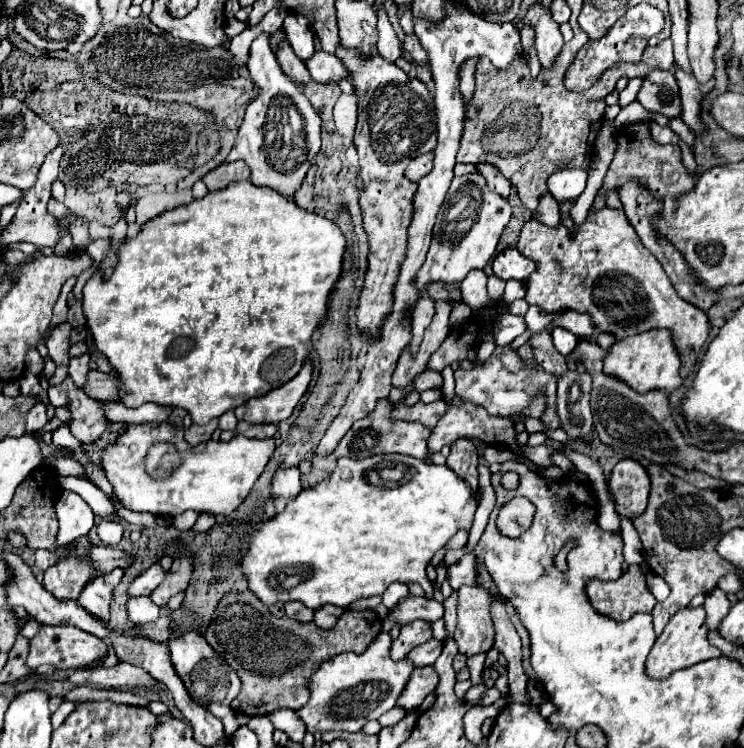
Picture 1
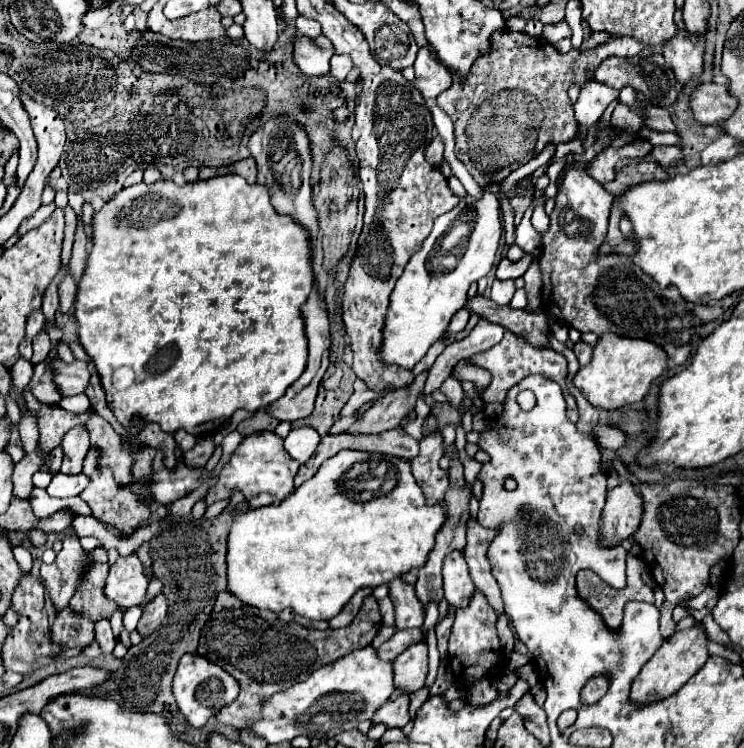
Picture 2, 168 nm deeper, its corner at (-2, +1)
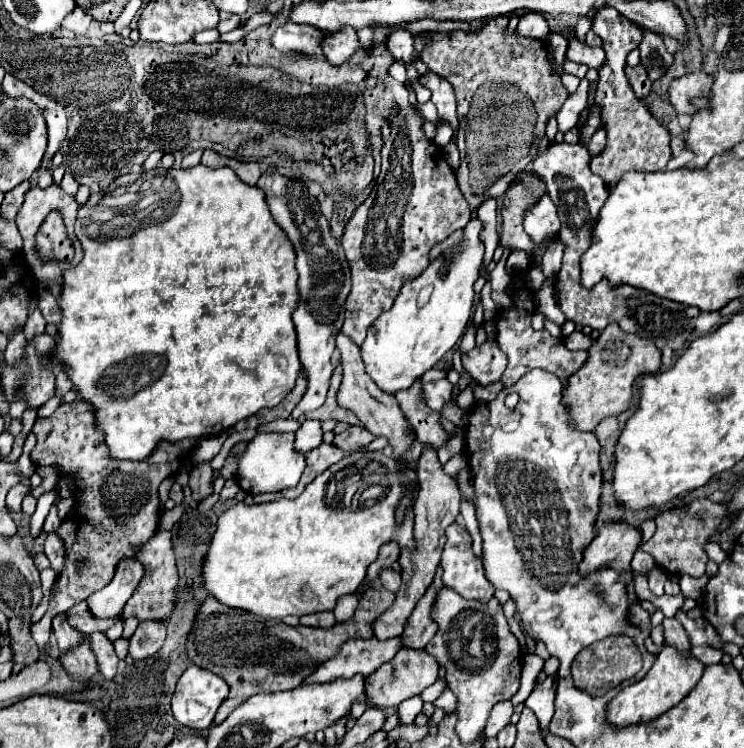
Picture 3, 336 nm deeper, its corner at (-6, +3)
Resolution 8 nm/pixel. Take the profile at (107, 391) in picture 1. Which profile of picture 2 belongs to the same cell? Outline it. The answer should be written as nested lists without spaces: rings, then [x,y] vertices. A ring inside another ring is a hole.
[[[61,359],[53,361],[53,381],[57,385],[57,391],[63,397],[79,395],[85,391],[89,383],[89,369],[83,361],[73,361],[71,365],[63,363]]]

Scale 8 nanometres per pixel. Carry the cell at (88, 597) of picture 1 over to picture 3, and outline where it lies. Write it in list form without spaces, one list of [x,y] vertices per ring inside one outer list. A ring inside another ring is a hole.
[[[103,633],[89,635],[89,641],[91,641],[91,647],[95,651],[99,671],[105,675],[105,679],[113,679],[117,673],[117,663],[119,663],[115,649],[113,649],[113,641],[109,641]]]

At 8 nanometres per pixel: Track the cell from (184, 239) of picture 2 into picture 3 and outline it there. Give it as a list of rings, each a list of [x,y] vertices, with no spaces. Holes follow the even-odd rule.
[[[203,165],[191,169],[153,169],[129,173],[115,179],[97,201],[97,195],[91,195],[87,205],[79,209],[75,223],[75,235],[83,245],[83,261],[63,273],[63,295],[59,307],[63,309],[63,321],[59,325],[59,339],[55,347],[55,357],[69,365],[69,377],[73,389],[81,391],[81,399],[93,403],[97,423],[105,433],[105,443],[113,451],[115,459],[145,459],[161,439],[171,443],[187,437],[209,437],[223,433],[233,427],[237,421],[255,415],[259,409],[275,407],[287,393],[295,387],[295,381],[301,373],[299,351],[297,351],[297,333],[291,321],[291,313],[299,305],[299,289],[295,285],[295,251],[293,243],[285,237],[285,231],[275,225],[269,205],[265,201],[265,191],[257,185],[245,185],[229,167],[209,169]]]

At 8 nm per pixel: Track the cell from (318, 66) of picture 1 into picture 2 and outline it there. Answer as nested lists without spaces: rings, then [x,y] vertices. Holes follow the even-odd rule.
[[[319,35],[317,39],[311,37],[293,37],[293,61],[305,75],[327,75],[329,73],[329,59],[333,57],[333,43]]]

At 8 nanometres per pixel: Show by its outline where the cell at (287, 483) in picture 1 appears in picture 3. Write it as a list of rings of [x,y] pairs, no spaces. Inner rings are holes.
[[[257,433],[249,445],[245,455],[239,461],[237,479],[243,491],[251,493],[279,493],[287,487],[295,487],[305,469],[305,457],[293,449],[293,437],[287,433]]]

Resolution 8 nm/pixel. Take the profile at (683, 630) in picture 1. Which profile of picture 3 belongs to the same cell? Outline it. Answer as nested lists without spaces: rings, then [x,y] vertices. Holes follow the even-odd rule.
[[[665,645],[659,651],[649,673],[641,681],[623,687],[617,693],[617,697],[607,705],[607,721],[617,727],[625,727],[639,721],[651,721],[663,715],[667,709],[675,707],[697,685],[697,681],[703,675],[703,669],[705,665],[693,653],[685,653],[673,645]]]

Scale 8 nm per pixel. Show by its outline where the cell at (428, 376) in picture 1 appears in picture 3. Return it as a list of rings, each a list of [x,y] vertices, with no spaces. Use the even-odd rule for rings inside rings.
[[[487,339],[483,345],[463,355],[463,367],[481,387],[485,387],[501,379],[507,367],[507,357],[501,353],[495,341]]]

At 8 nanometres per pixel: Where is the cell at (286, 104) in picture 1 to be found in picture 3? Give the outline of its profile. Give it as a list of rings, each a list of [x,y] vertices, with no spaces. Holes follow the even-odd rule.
[[[273,169],[263,173],[257,185],[267,195],[267,203],[275,223],[287,233],[287,237],[291,239],[297,251],[297,271],[299,271],[297,287],[301,291],[301,303],[293,313],[293,323],[299,337],[299,357],[307,379],[307,391],[303,399],[297,403],[297,407],[293,409],[291,417],[301,419],[305,413],[315,411],[325,403],[329,379],[335,369],[331,363],[335,337],[341,329],[343,303],[351,289],[349,265],[329,231],[329,221],[321,213],[317,197],[309,193],[307,179],[303,179],[301,175],[281,173],[279,169]]]

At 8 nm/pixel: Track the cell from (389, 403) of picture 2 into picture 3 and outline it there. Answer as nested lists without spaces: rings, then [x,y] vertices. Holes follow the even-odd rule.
[[[349,427],[347,431],[335,435],[335,441],[333,443],[337,447],[349,451],[349,449],[359,449],[359,447],[371,443],[373,439],[375,439],[373,433],[369,433],[365,427]]]

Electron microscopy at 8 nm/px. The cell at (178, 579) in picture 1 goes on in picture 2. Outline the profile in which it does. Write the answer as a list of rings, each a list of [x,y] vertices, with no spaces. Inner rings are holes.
[[[157,595],[145,609],[143,615],[139,619],[137,631],[143,639],[147,639],[163,621],[163,617],[167,615],[167,603],[165,603],[165,595]]]

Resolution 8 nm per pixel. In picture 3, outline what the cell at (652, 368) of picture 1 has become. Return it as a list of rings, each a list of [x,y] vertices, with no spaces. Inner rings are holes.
[[[609,323],[589,349],[585,365],[569,379],[563,389],[563,405],[573,417],[573,427],[579,431],[595,431],[595,427],[611,415],[619,415],[631,407],[633,383],[641,375],[657,373],[661,367],[661,351],[647,339],[621,333],[615,323]],[[621,349],[629,355],[621,361]]]

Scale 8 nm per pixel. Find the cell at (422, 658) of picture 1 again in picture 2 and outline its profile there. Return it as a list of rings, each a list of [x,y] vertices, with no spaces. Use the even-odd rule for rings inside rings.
[[[415,643],[393,659],[393,681],[401,693],[415,693],[425,685],[427,677],[427,645]]]

